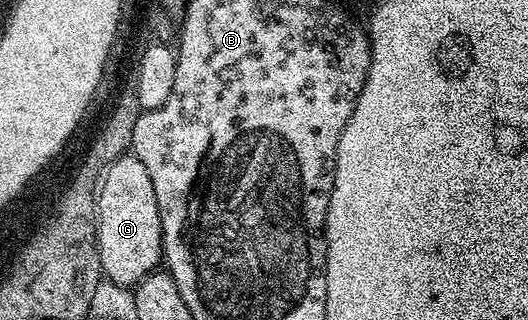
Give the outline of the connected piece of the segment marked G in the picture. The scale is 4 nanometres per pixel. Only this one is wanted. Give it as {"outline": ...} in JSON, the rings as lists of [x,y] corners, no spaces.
{"outline":[[[123,154],[105,169],[106,181],[101,181],[97,189],[97,226],[98,253],[102,275],[111,284],[133,286],[144,279],[149,272],[155,271],[163,263],[162,227],[160,226],[160,210],[156,206],[156,190],[152,190],[152,178],[148,178],[148,170],[144,170],[144,162],[132,154]]]}

